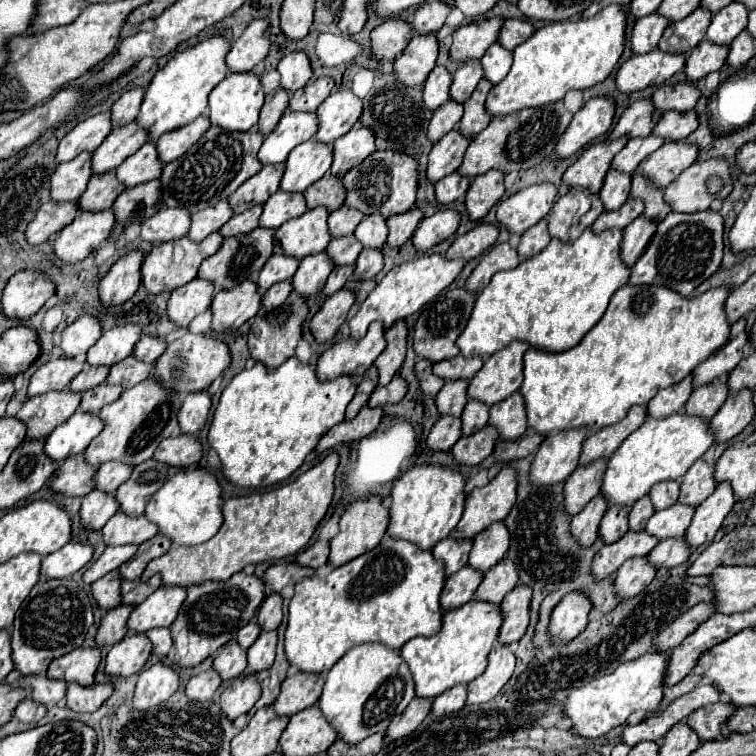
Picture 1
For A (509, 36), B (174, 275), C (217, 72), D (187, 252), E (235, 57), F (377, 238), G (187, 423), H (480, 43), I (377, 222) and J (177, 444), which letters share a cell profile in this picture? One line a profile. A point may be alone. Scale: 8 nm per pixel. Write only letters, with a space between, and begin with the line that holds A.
A
B D
C
E
F I
G
H
J

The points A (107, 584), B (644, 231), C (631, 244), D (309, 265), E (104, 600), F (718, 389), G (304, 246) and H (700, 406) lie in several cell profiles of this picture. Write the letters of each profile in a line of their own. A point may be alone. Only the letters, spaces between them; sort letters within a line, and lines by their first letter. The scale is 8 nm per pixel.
A E
B C
D
F H
G

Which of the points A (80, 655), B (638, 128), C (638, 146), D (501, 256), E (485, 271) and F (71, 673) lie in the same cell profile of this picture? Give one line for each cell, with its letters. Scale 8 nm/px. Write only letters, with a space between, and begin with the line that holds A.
A F
B
C
D E

